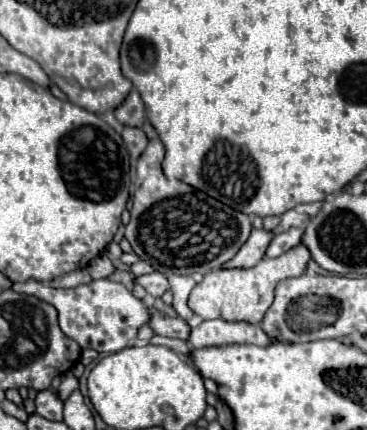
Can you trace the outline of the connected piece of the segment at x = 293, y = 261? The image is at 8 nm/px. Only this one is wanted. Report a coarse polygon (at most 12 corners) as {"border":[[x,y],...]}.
{"border":[[305,245],[251,269],[217,269],[189,295],[203,319],[261,323]]}

